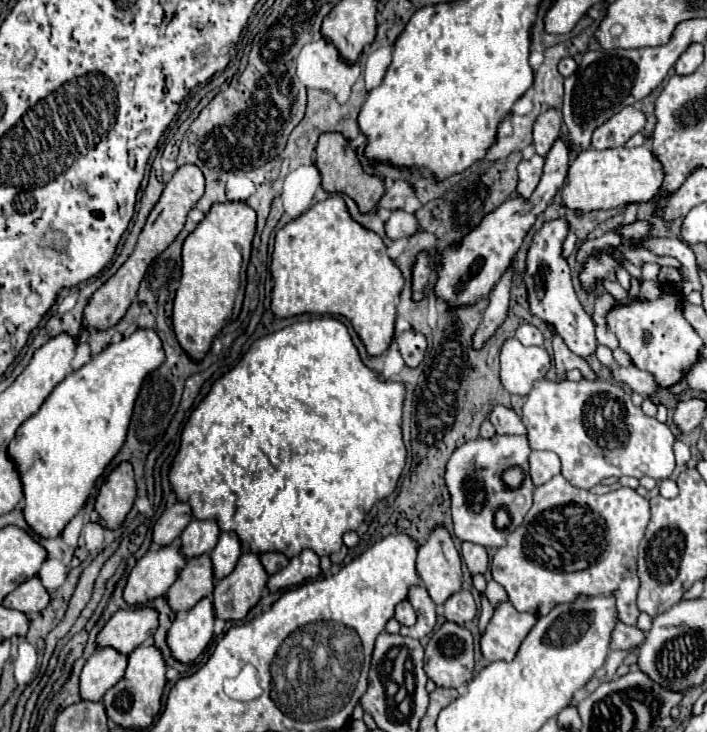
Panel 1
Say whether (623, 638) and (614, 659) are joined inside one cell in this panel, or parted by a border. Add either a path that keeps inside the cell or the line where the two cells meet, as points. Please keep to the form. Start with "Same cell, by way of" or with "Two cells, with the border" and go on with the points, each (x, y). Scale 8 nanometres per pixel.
Two cells, with the border (611, 649), (612, 651), (630, 650), (631, 648), (636, 648), (640, 646)

